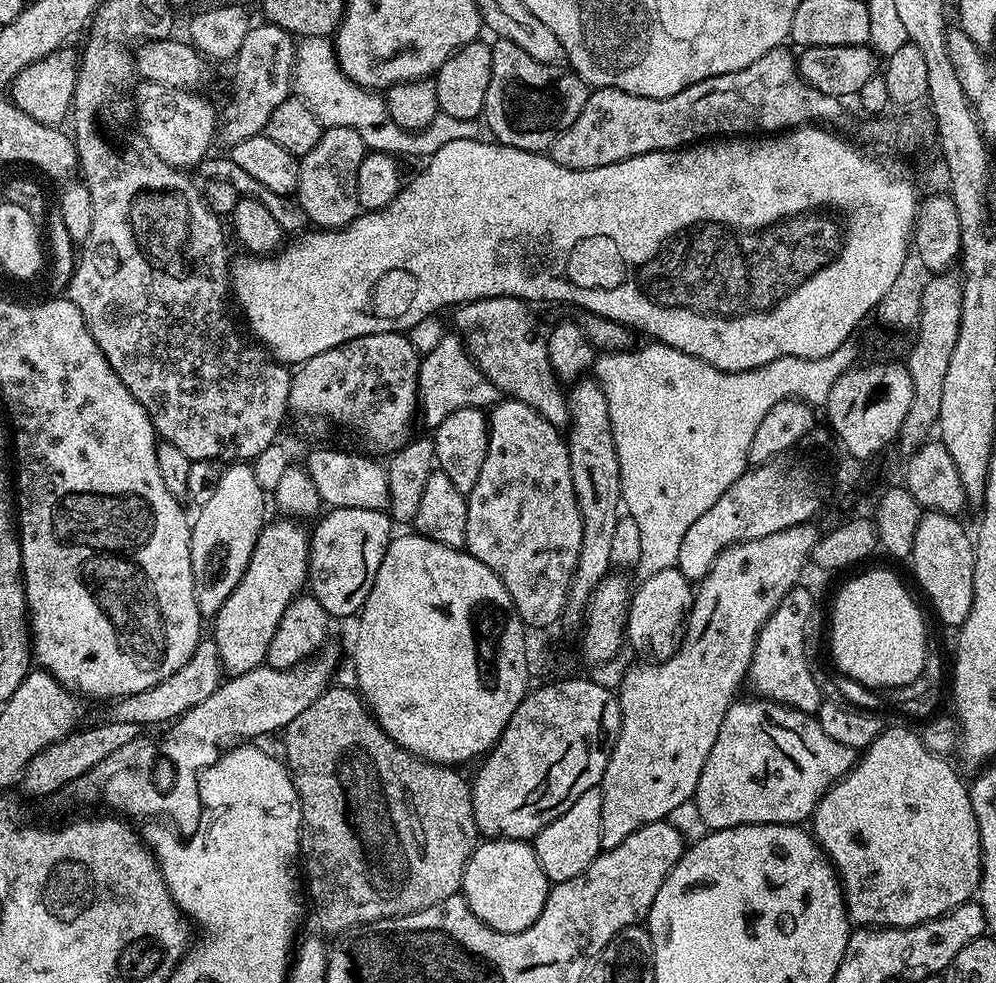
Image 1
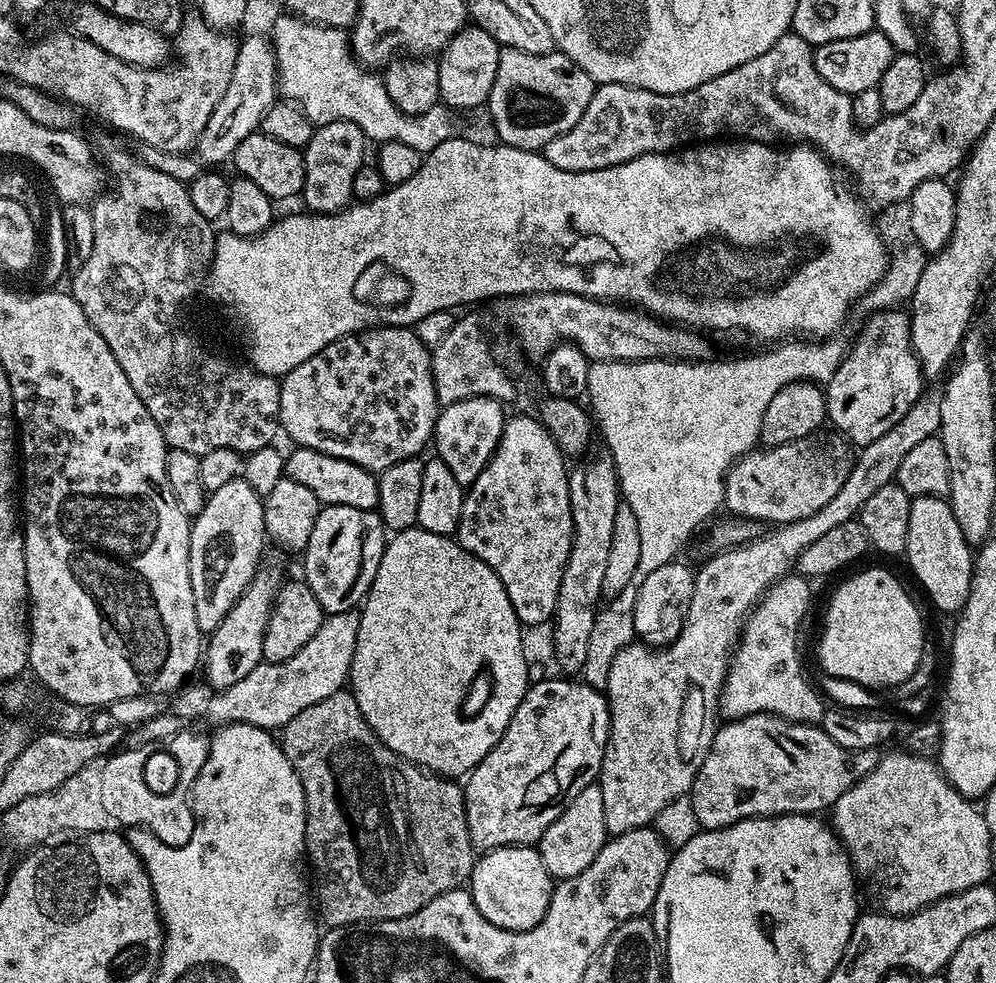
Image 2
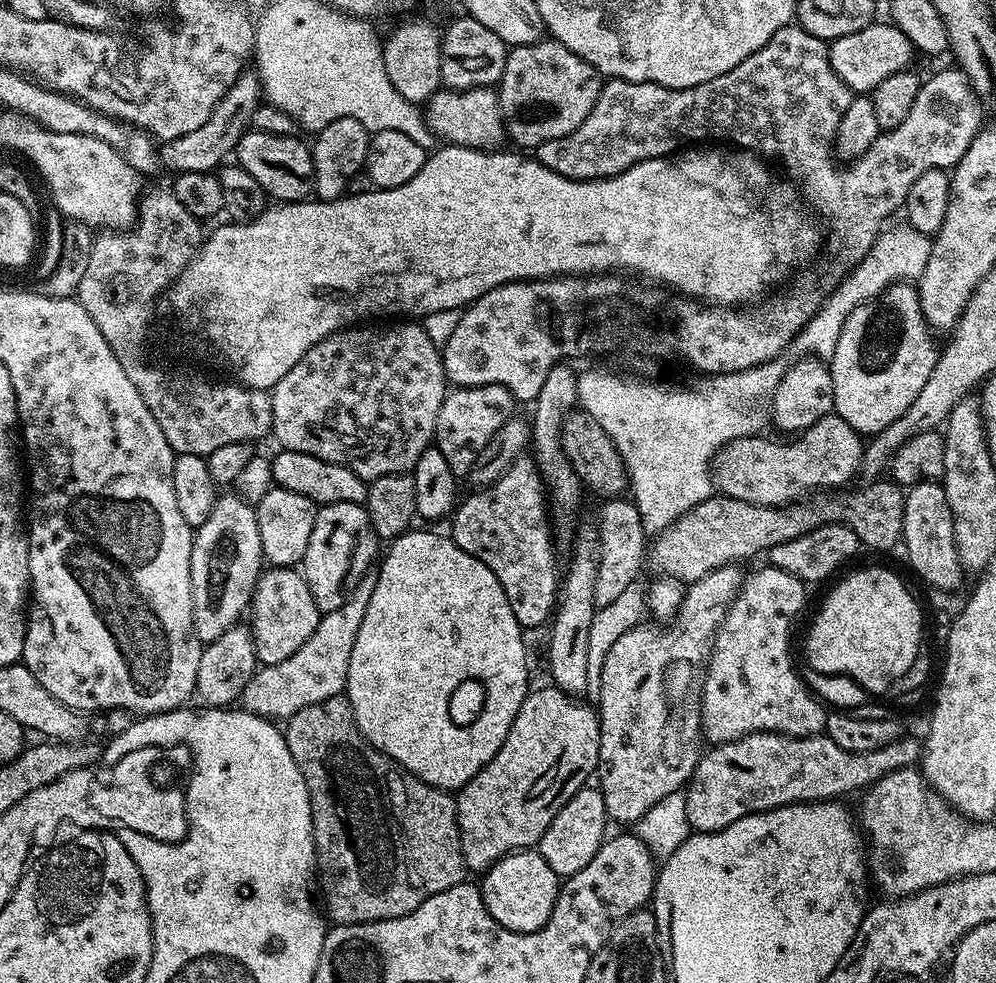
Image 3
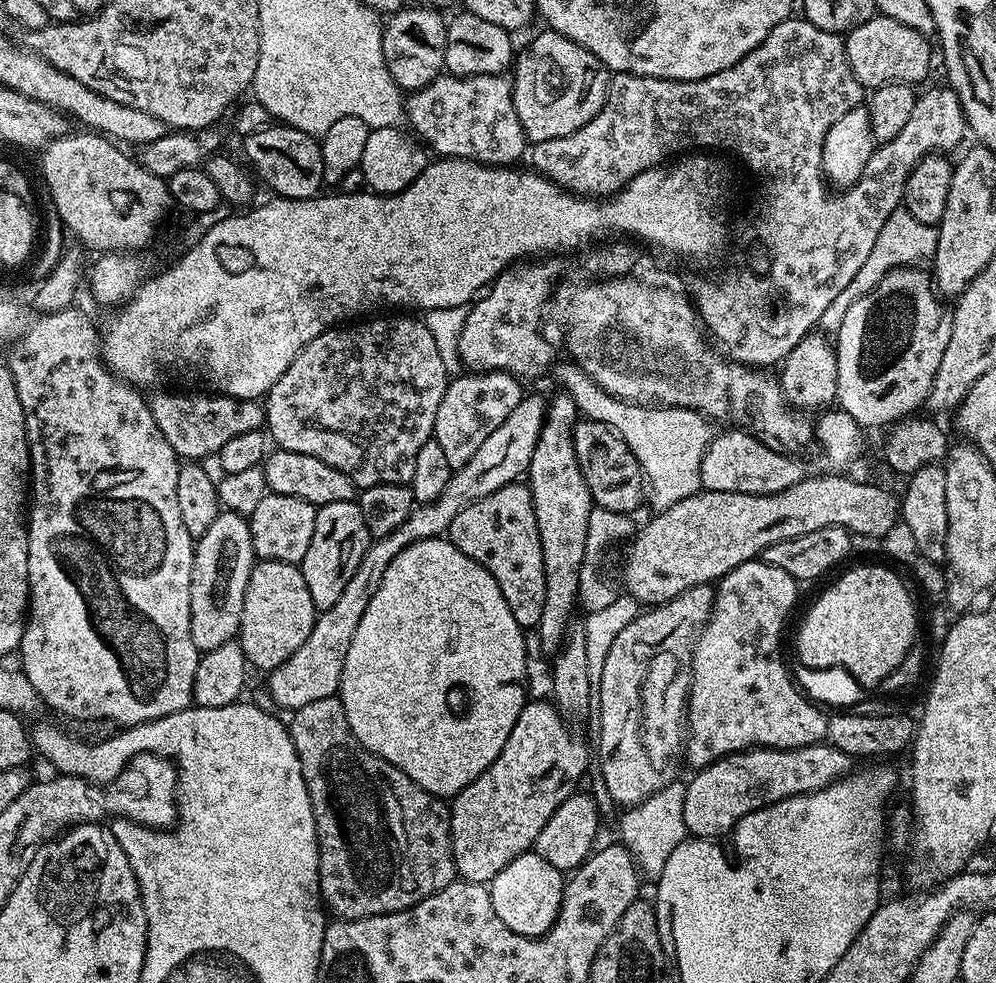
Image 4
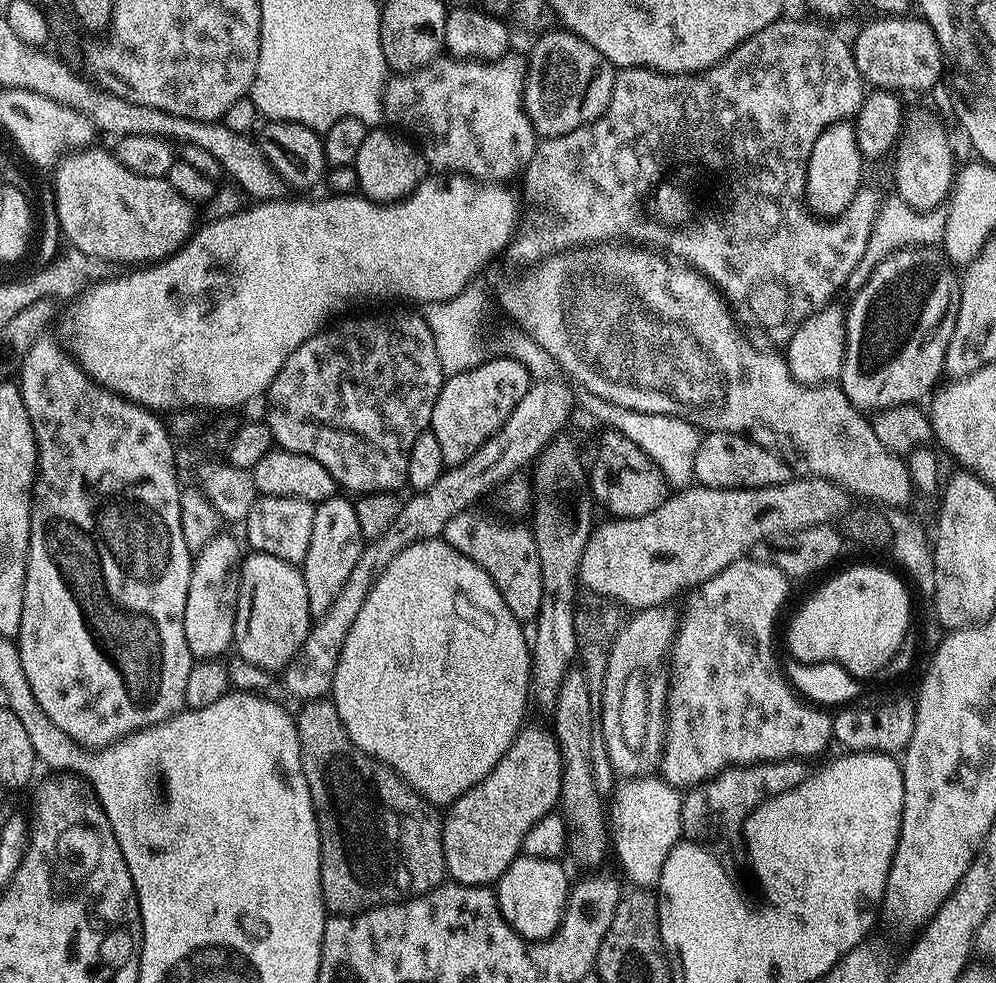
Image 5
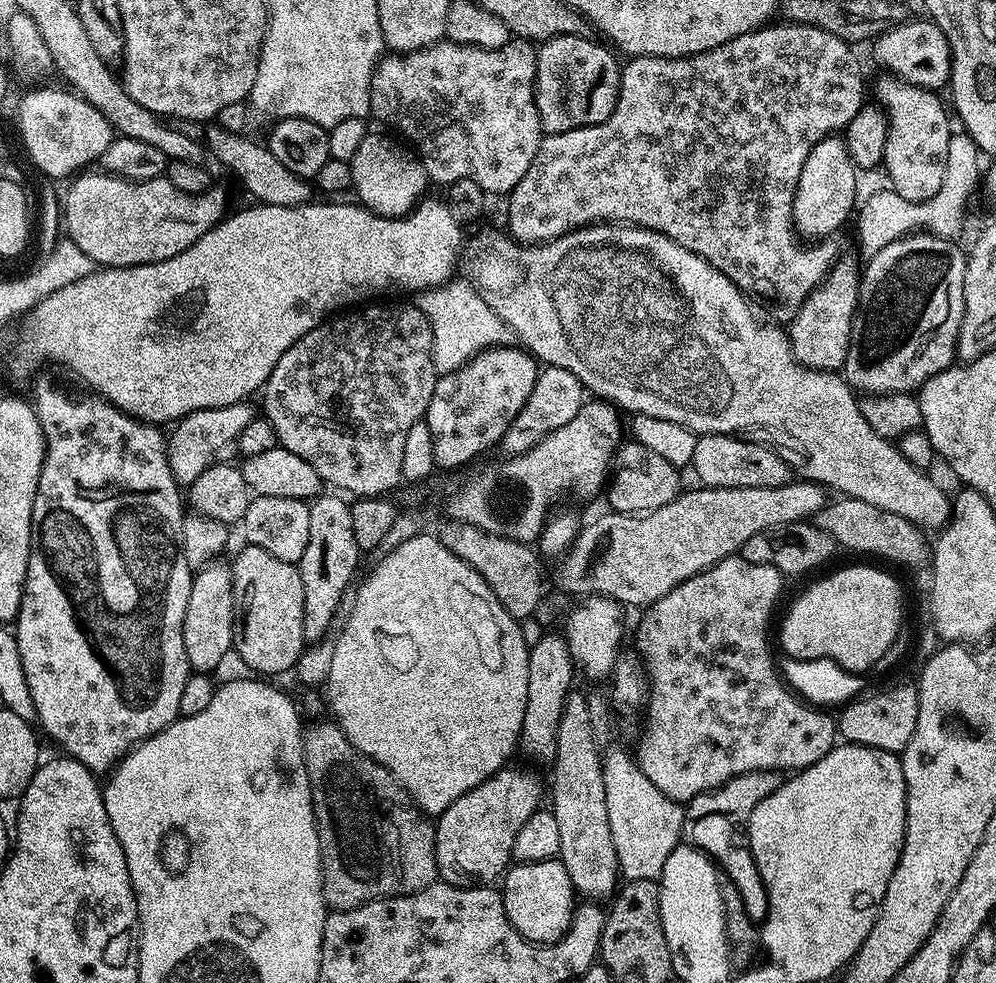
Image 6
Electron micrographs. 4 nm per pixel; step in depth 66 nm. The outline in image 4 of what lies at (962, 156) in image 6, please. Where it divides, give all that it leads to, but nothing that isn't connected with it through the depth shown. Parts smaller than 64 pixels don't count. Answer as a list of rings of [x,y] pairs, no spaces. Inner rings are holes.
[[[897,210],[894,214],[890,214],[890,218],[886,218],[886,226],[882,226],[873,248],[870,249],[870,254],[866,257],[866,263],[858,269],[858,274],[854,274],[852,281],[835,296],[834,302],[830,302],[830,307],[823,312],[818,325],[819,331],[824,334],[839,332],[842,318],[846,318],[846,310],[850,310],[850,306],[854,306],[854,302],[858,302],[862,294],[874,290],[874,286],[878,286],[878,282],[890,270],[911,268],[931,261],[937,246],[938,234],[933,225],[918,222],[918,218],[914,218],[914,214],[910,214],[907,210]]]

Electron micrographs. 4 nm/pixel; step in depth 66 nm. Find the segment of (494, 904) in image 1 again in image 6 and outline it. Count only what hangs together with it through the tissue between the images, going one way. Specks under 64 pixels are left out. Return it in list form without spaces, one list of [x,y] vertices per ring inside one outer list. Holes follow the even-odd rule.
[[[559,859],[513,863],[502,877],[502,895],[508,921],[533,944],[553,944],[566,934],[578,903],[578,893]]]

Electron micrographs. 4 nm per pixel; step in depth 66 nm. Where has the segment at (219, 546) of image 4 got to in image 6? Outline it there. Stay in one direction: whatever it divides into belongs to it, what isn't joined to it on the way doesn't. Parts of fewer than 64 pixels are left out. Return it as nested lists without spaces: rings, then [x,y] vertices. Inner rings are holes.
[[[209,562],[192,577],[190,598],[182,622],[182,646],[186,650],[188,667],[196,674],[212,674],[233,651],[236,599],[232,585],[232,569],[224,562]]]

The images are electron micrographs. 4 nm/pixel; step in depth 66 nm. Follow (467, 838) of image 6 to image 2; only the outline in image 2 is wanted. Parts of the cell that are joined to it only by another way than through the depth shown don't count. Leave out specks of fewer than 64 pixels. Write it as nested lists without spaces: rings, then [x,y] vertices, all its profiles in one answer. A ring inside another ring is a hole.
[[[564,679],[568,680],[540,680],[537,684],[535,681],[529,687],[522,702],[518,702],[514,718],[510,718],[510,726],[506,726],[506,734],[502,734],[494,750],[490,750],[463,781],[466,826],[470,830],[473,849],[539,845],[550,822],[554,822],[554,818],[558,818],[586,786],[597,783],[604,747],[608,744],[608,698],[603,691],[579,679]]]

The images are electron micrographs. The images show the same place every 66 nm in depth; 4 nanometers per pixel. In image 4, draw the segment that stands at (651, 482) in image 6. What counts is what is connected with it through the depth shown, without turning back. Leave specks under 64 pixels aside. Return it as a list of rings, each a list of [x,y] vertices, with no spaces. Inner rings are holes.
[[[577,419],[574,426],[574,454],[578,454],[578,466],[582,470],[582,478],[586,478],[595,507],[632,514],[640,503],[645,503],[644,472],[638,458],[634,458],[626,442],[613,428],[597,420]]]

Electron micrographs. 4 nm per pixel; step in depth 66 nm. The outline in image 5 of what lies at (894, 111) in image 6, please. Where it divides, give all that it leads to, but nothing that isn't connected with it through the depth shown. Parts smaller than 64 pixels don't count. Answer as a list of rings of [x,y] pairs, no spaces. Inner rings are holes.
[[[920,112],[907,117],[902,139],[895,149],[896,189],[895,195],[919,212],[930,212],[939,208],[948,199],[952,191],[952,182],[956,178],[958,163],[952,157],[952,144],[948,141],[948,132],[936,120],[924,120]]]

